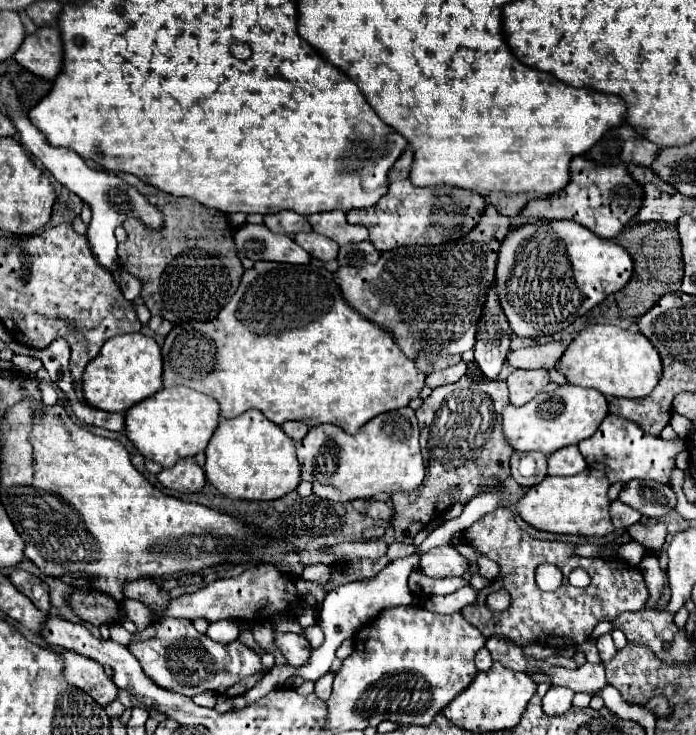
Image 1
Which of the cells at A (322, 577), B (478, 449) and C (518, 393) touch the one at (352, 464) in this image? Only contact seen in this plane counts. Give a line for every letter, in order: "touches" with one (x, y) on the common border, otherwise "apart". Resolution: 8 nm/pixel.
A: apart
B: touches (421, 455)
C: apart

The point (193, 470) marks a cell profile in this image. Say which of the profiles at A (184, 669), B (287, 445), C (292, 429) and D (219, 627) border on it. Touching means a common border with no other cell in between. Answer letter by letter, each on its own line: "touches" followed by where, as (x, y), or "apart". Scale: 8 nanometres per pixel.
A: apart
B: touches (204, 475)
C: apart
D: apart

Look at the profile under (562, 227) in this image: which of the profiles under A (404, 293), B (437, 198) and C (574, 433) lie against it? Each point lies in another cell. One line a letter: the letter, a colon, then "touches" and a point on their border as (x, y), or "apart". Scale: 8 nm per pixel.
A: touches (497, 257)
B: apart
C: apart

